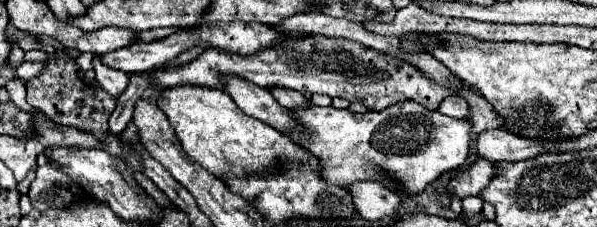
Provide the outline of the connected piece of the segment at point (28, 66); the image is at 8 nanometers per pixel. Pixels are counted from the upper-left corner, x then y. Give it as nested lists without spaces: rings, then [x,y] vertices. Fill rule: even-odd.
[[[24,62],[18,66],[18,76],[26,82],[26,80],[34,78],[40,72],[40,68],[42,68],[42,62]]]

